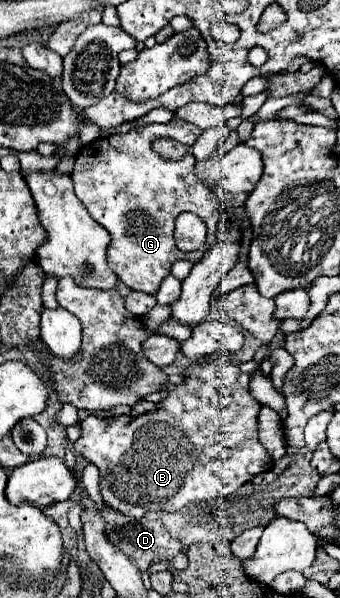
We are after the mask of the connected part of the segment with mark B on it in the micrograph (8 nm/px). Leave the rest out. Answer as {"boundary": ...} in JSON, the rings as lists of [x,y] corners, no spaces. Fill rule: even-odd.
{"boundary":[[[227,356],[207,362],[191,362],[185,370],[185,382],[157,402],[155,410],[133,418],[101,418],[89,414],[81,420],[81,438],[73,448],[99,468],[99,488],[105,504],[131,518],[143,518],[147,512],[177,512],[191,502],[229,496],[257,474],[271,470],[273,462],[267,458],[267,450],[257,436],[261,404],[251,396],[249,380],[251,374],[241,372],[239,362]]]}

